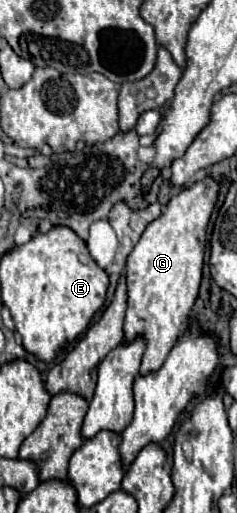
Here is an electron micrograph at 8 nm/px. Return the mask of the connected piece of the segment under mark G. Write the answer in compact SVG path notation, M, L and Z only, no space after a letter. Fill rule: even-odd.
M210 177L196 181L186 191L174 195L164 213L152 221L134 245L126 265L128 309L124 321L124 343L134 341L138 335L146 341L146 351L140 365L140 375L158 371L176 345L182 325L198 297L202 279L206 229L212 209L218 199L218 183Z

